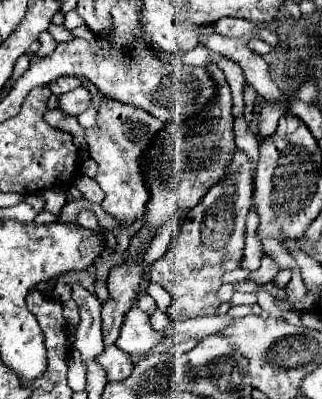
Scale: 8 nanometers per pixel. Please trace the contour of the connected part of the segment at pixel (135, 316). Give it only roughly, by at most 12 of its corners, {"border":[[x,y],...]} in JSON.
{"border":[[132,307],[114,345],[142,355],[162,335],[150,327],[148,313]]}

